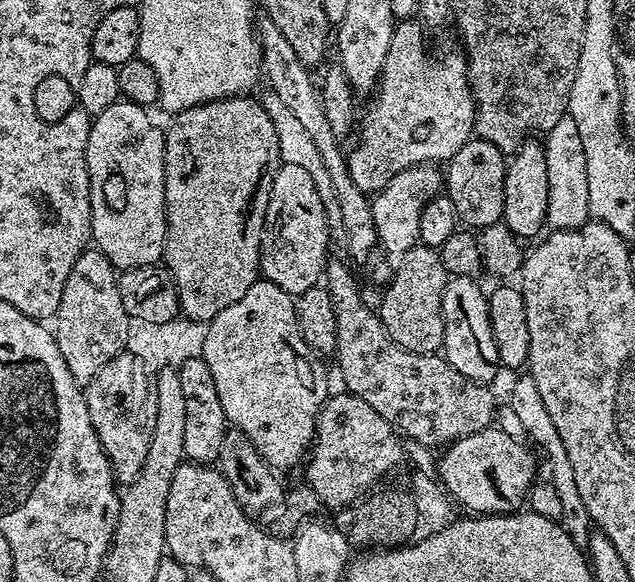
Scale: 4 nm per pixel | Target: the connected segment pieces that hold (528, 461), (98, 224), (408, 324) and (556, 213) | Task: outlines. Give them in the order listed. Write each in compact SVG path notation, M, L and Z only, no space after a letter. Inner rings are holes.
M498 426L470 434L445 447L439 457L440 484L457 505L480 516L516 514L525 507L528 491L537 483L536 456L524 440L510 438Z
M118 102L114 106L110 106L106 110L102 110L102 114L98 114L90 126L90 134L88 135L88 145L86 146L86 162L88 163L88 177L90 178L90 202L92 203L92 240L95 247L106 254L106 258L115 265L117 269L125 270L132 268L145 268L155 265L164 254L164 235L166 234L166 226L164 221L164 132L158 125L152 124L152 120L148 117L149 109L147 107L130 104L127 102Z
M417 244L395 261L391 280L383 289L378 315L386 334L406 350L414 354L431 356L444 346L444 315L442 298L449 282L449 274L439 251Z
M569 116L558 120L553 130L544 138L544 153L549 175L549 197L547 199L547 225L553 231L578 229L589 223L589 194L587 193L586 154L583 153L582 138L578 126Z

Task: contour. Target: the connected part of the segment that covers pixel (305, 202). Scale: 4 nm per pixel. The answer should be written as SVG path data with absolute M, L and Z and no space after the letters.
M281 163L278 174L274 174L260 246L263 279L274 282L274 286L282 286L293 298L321 283L330 259L326 212L313 179L301 167Z

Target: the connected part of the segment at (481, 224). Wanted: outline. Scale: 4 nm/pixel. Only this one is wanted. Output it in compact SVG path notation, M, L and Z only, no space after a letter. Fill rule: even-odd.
M473 138L446 164L446 194L454 202L457 221L465 229L482 230L504 219L504 187L506 186L505 153L490 142Z

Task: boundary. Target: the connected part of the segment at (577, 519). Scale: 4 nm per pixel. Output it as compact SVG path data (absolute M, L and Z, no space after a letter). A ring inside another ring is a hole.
M522 374L514 384L508 400L508 407L514 410L525 427L527 437L542 448L546 454L550 476L549 483L554 486L554 490L558 493L558 498L562 501L562 516L560 519L561 527L566 530L571 541L576 546L582 549L587 549L590 535L592 533L592 523L589 518L589 511L586 510L585 502L582 501L582 494L578 491L578 484L575 481L574 470L571 468L570 458L567 457L566 446L562 443L562 438L558 435L558 430L555 429L554 422L551 421L550 414L547 413L546 406L543 405L542 396L538 393L538 386L530 374Z

